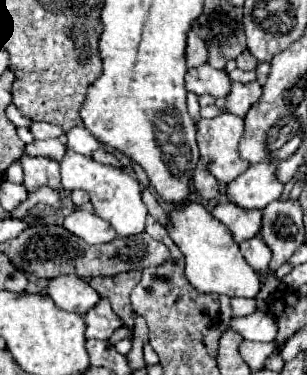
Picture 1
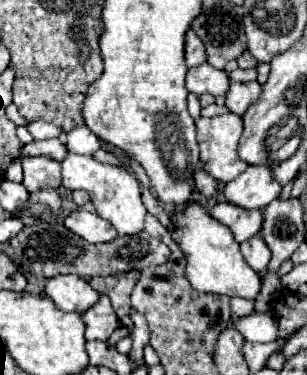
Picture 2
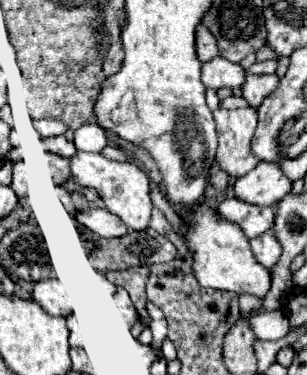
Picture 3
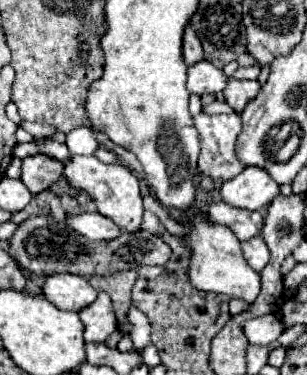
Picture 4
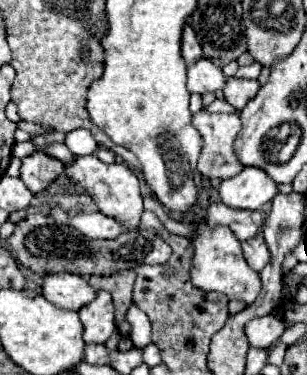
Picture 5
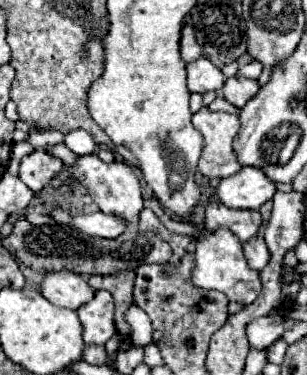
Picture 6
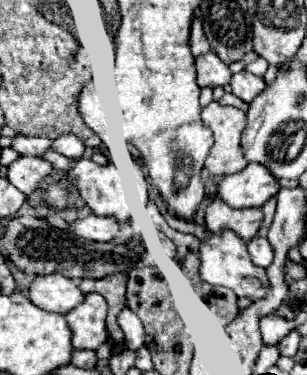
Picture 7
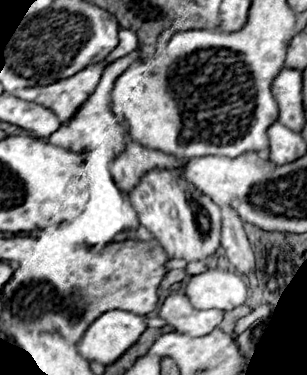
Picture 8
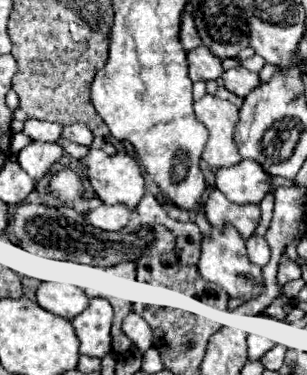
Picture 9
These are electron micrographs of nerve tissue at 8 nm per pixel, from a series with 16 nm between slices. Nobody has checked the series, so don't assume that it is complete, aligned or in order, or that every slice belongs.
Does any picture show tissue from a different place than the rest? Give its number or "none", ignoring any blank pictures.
8

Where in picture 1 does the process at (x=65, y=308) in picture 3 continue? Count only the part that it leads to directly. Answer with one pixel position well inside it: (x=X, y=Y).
(x=74, y=295)

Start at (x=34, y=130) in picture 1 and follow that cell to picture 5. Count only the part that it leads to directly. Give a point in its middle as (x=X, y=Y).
(x=33, y=129)

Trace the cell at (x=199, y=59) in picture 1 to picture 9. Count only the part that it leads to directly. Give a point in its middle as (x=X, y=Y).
(x=190, y=39)

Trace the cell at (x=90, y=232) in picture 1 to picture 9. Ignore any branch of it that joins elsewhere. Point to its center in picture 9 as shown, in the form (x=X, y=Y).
(x=107, y=219)

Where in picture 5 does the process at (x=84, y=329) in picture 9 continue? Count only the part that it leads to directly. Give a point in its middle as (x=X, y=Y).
(x=98, y=317)

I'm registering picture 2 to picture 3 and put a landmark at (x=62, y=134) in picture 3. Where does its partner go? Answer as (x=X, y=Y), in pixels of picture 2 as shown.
(x=55, y=137)

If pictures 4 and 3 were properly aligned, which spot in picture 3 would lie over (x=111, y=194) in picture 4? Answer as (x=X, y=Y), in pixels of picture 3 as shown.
(x=119, y=191)

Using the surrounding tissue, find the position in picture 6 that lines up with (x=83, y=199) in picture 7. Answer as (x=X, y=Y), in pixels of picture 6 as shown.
(x=91, y=195)

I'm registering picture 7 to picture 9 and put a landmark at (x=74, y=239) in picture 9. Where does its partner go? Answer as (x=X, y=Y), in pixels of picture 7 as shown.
(x=64, y=250)

